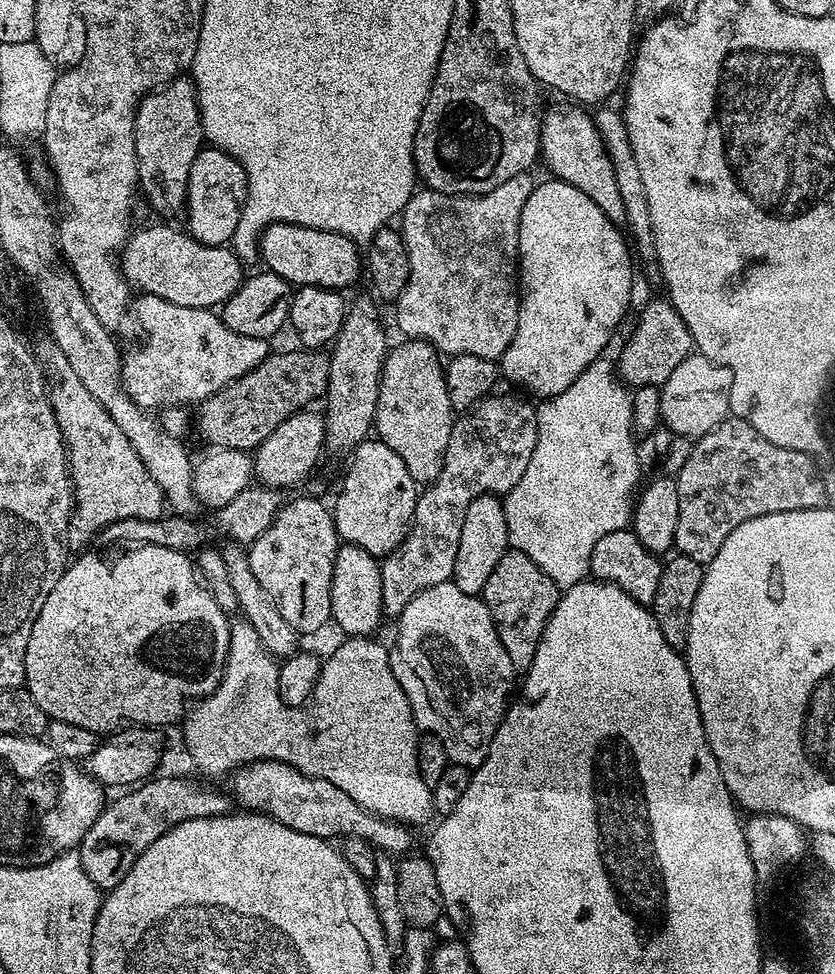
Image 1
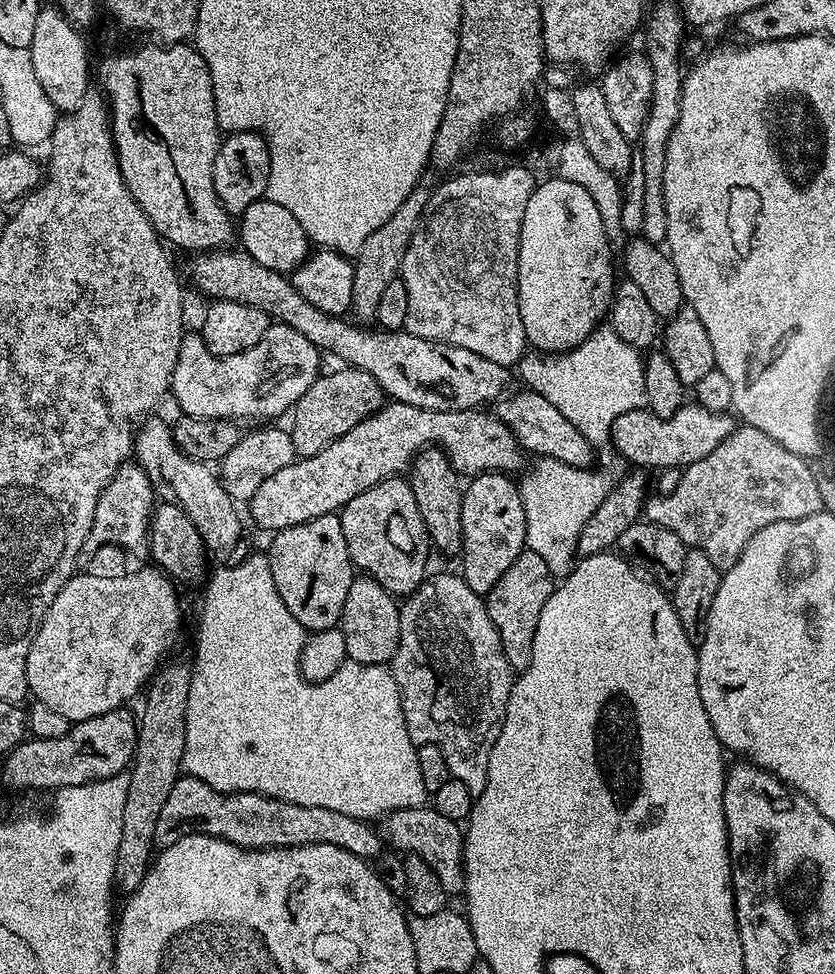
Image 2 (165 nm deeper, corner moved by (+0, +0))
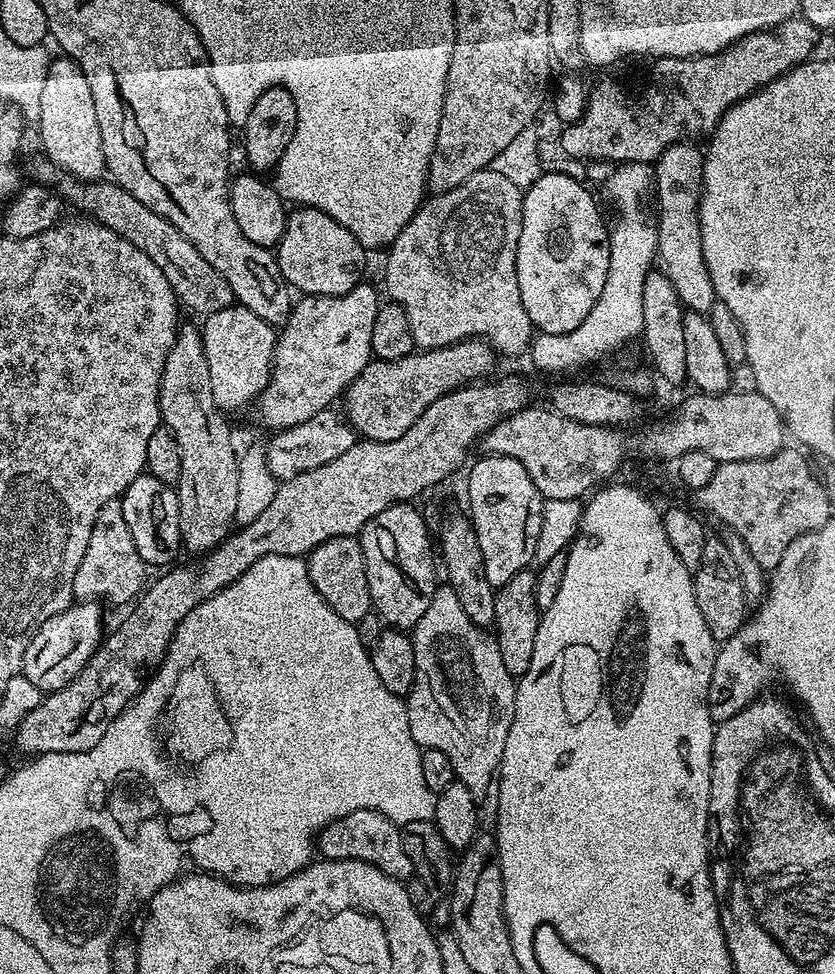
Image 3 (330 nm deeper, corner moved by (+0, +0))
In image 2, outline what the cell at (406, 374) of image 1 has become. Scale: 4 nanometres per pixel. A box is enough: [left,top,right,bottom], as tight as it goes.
[410,446,464,556]

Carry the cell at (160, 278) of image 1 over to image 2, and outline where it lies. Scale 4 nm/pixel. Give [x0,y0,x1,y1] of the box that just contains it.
[192,250,509,412]

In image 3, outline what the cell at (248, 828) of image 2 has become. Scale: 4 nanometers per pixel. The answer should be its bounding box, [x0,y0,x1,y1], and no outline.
[314,810,414,882]

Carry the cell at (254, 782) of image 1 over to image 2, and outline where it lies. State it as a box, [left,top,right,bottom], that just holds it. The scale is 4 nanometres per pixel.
[382,806,464,898]

